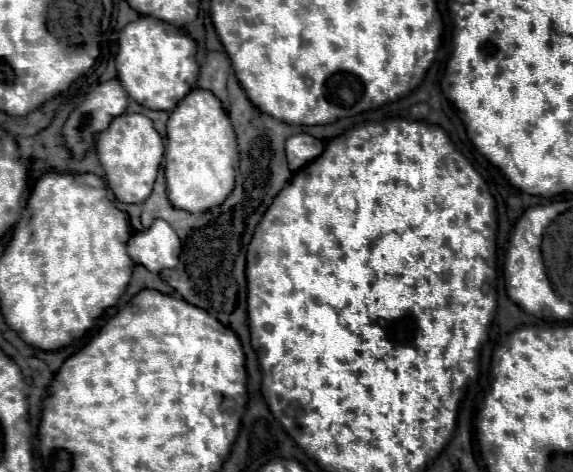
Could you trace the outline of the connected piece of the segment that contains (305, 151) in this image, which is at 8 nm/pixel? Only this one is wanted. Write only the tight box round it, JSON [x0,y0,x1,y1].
[286,134,324,170]

